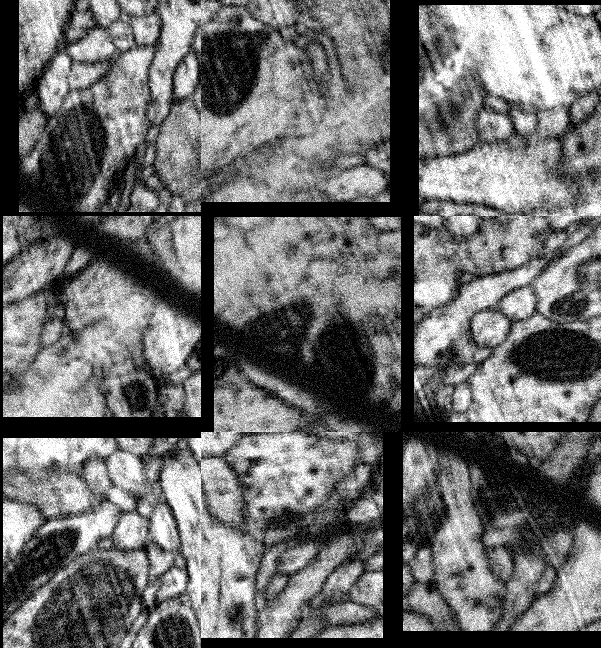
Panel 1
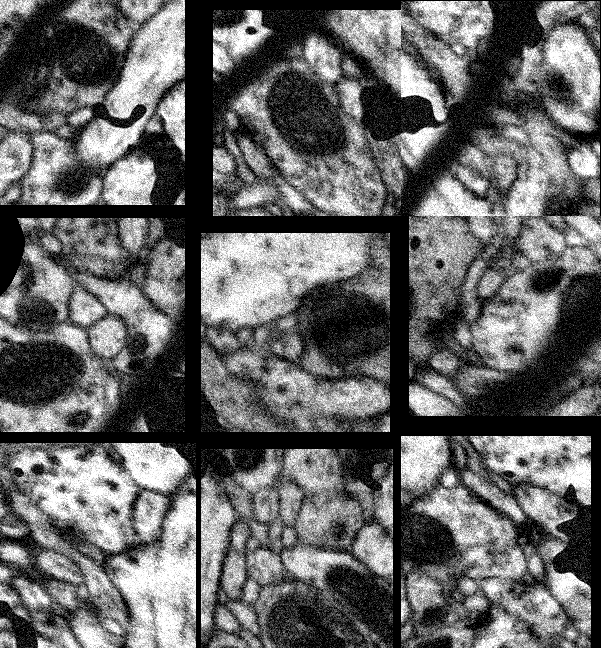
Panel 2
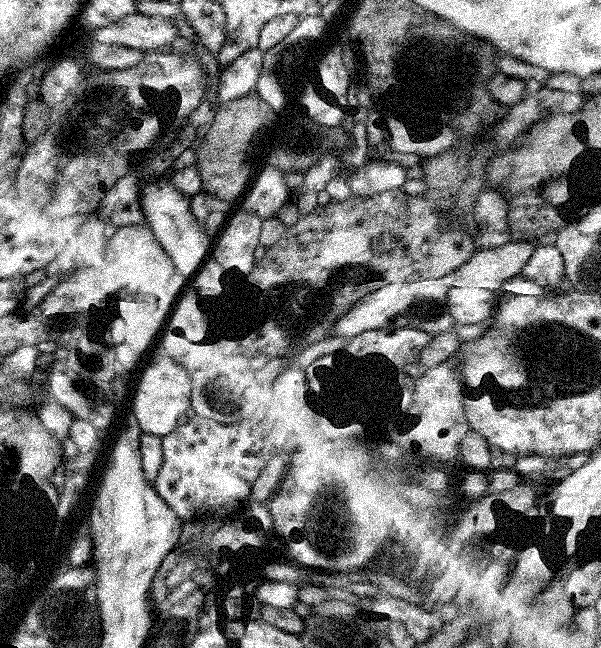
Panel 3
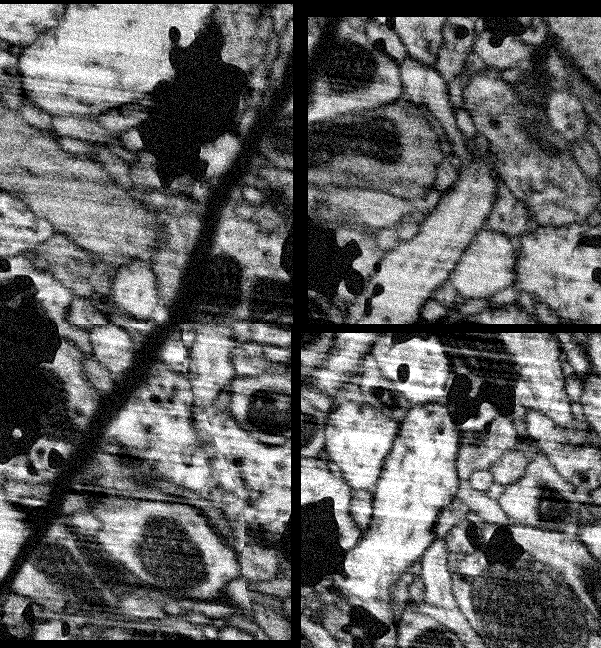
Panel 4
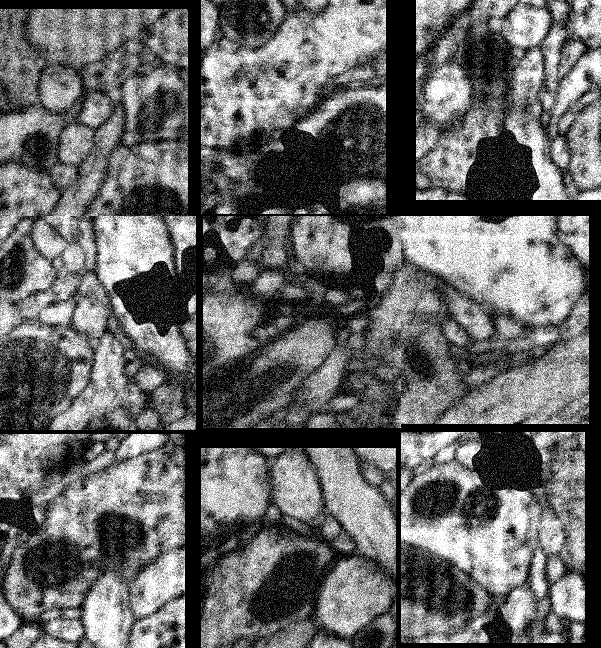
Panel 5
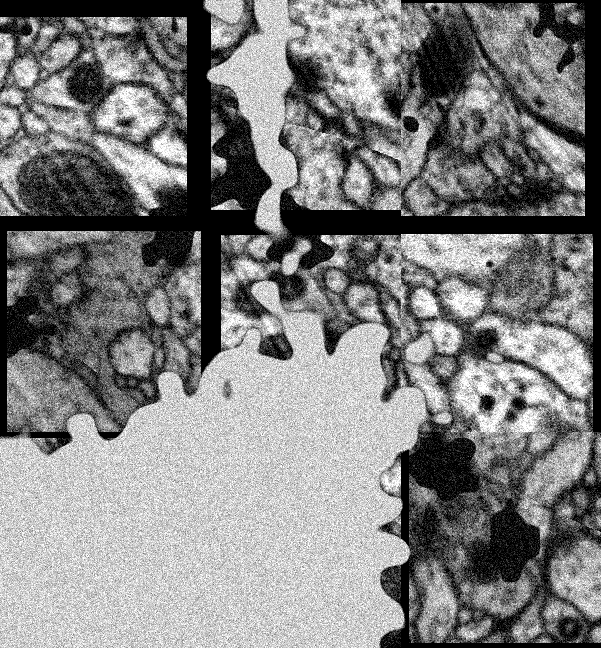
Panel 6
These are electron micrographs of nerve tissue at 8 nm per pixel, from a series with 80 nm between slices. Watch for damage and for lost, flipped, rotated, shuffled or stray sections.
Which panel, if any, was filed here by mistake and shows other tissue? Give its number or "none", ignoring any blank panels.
none

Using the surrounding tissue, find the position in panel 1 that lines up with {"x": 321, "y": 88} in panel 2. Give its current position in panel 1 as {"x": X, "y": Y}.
{"x": 54, "y": 126}

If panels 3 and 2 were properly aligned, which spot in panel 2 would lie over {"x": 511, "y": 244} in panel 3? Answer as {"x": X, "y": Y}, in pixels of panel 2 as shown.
{"x": 114, "y": 283}

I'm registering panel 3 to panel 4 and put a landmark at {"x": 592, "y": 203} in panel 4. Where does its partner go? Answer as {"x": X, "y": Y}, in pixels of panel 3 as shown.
{"x": 26, "y": 187}

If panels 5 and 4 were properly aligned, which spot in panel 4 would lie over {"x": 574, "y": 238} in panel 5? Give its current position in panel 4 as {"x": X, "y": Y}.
{"x": 41, "y": 20}

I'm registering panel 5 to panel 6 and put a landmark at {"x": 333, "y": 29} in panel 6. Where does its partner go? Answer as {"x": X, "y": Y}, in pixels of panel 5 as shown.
{"x": 205, "y": 490}

